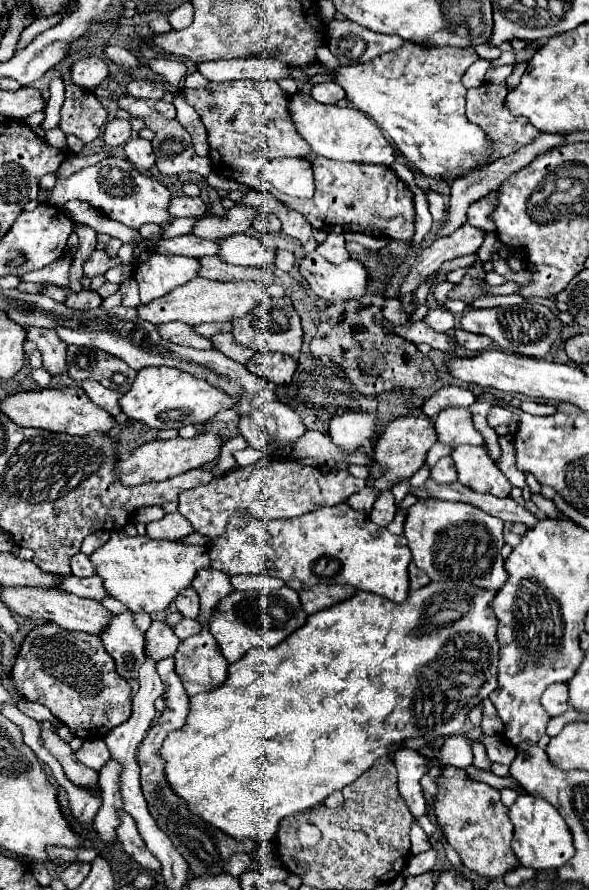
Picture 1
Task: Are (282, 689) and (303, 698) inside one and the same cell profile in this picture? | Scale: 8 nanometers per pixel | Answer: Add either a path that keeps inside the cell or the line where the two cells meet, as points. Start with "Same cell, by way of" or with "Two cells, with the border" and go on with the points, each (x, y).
Same cell, by way of (293, 694)

